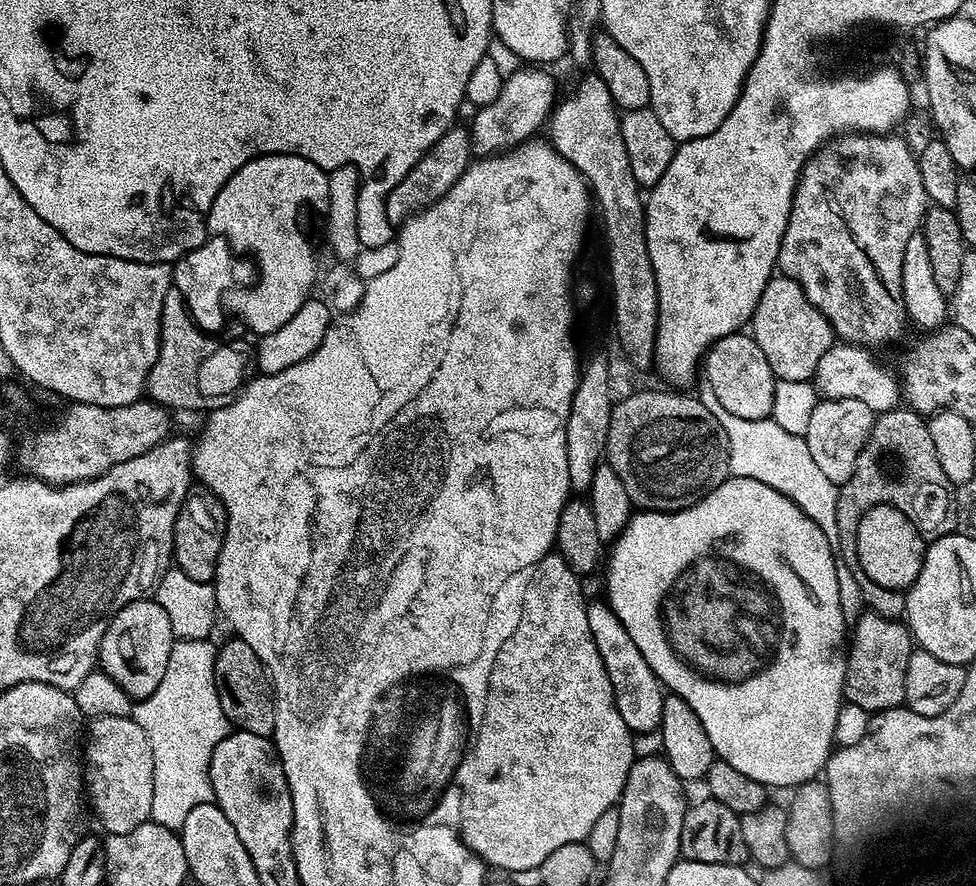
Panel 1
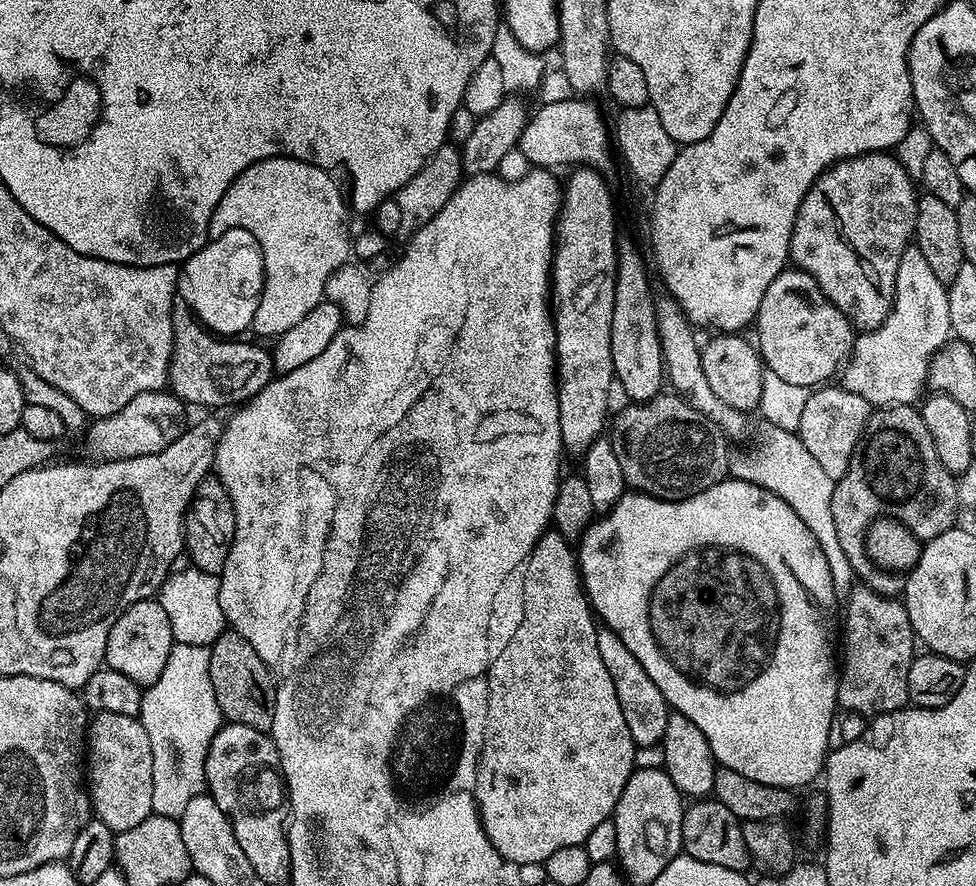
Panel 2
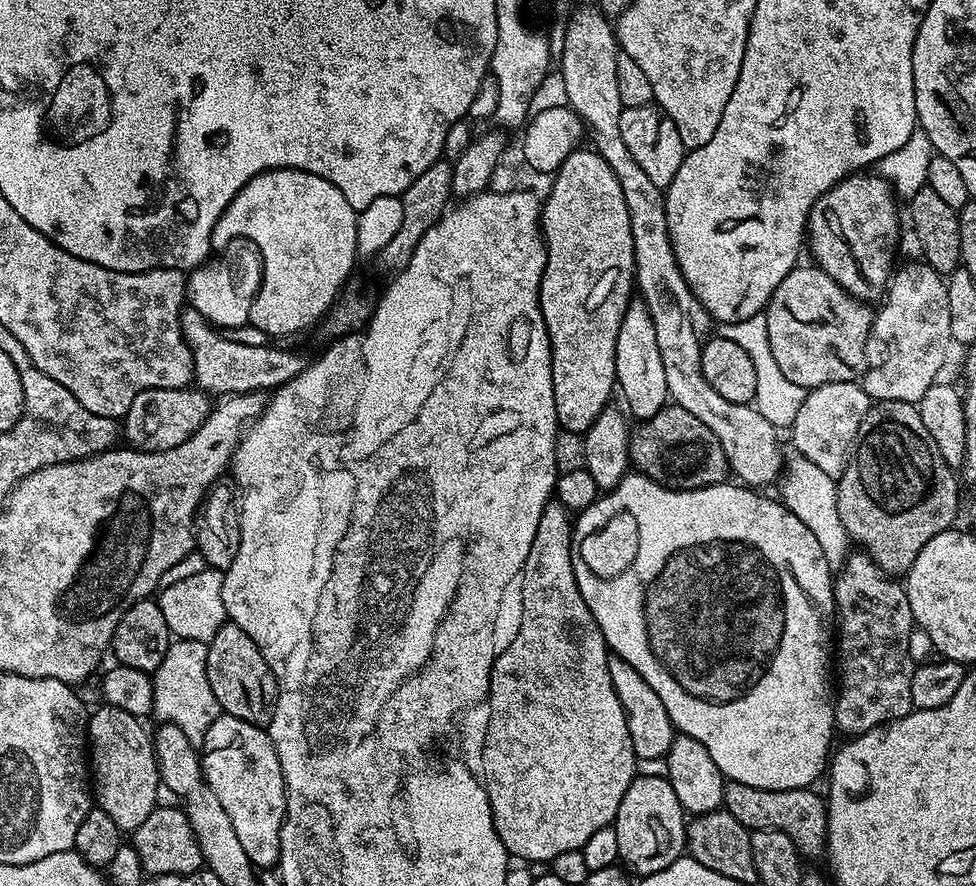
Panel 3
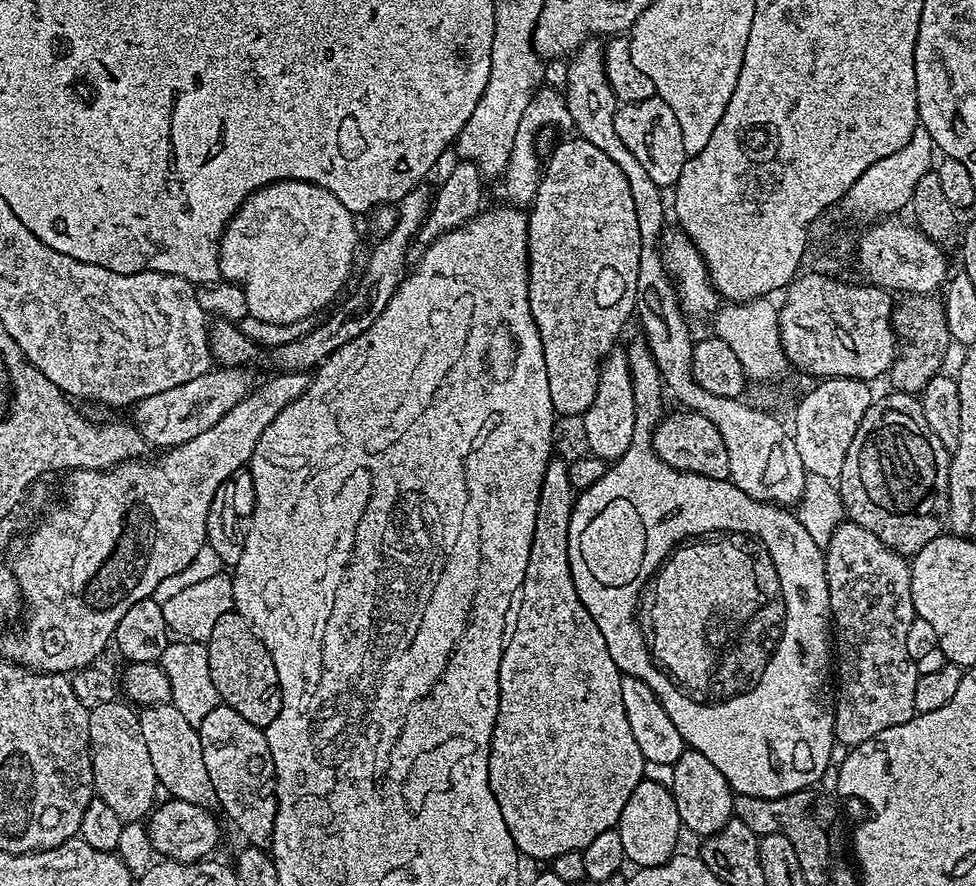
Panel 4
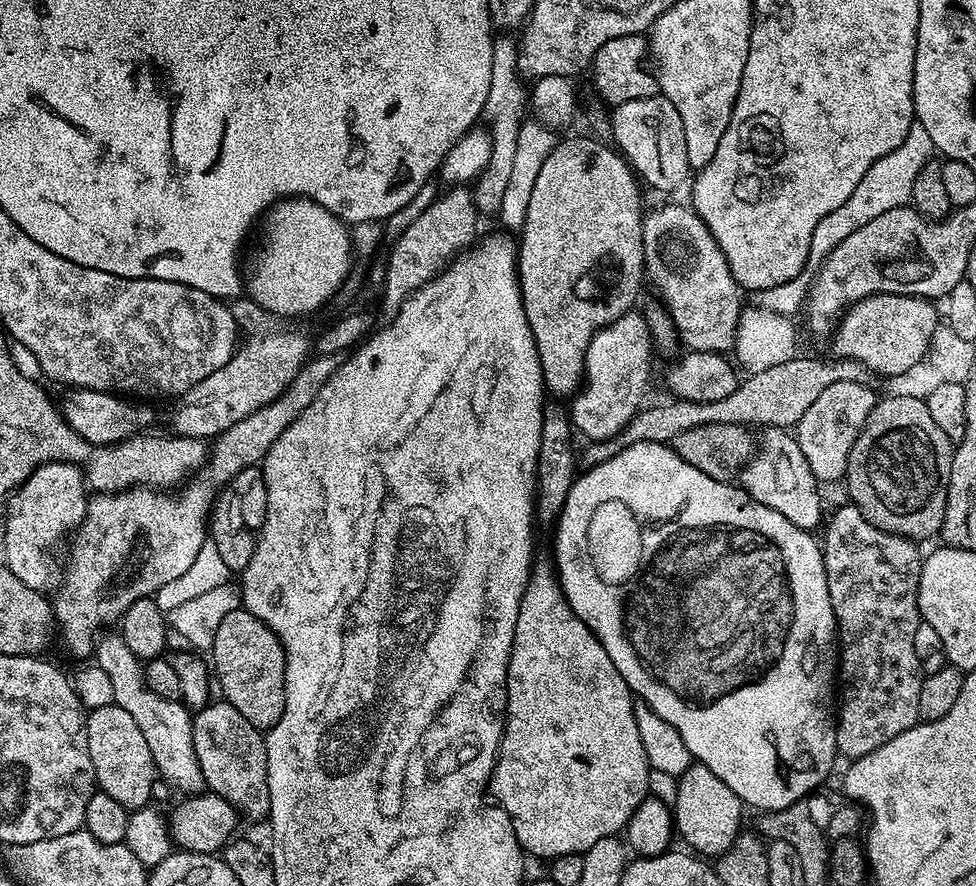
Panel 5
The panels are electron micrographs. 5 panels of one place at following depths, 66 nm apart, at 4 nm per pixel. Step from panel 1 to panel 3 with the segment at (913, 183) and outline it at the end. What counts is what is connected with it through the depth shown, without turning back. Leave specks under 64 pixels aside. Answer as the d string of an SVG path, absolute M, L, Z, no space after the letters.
M849 174L844 177L843 180L837 182L837 184L830 190L826 190L826 194L822 194L818 198L818 202L814 202L814 206L810 210L808 215L808 227L806 229L806 248L812 251L815 267L821 268L826 274L830 274L830 278L834 278L834 282L838 282L838 286L842 286L851 296L856 297L857 300L865 302L873 302L872 300L879 301L881 297L887 293L890 283L890 277L894 271L894 263L892 264L892 247L896 244L896 239L900 236L900 212L902 216L902 208L898 203L898 197L891 184L879 174Z

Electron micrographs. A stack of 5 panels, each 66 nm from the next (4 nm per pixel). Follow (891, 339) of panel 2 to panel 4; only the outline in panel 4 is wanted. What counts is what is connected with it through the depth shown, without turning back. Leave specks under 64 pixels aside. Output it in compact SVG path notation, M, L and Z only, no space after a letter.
M908 294L895 305L892 326L902 347L890 373L891 387L913 394L919 393L930 382L932 376L941 371L940 363L948 352L948 344L953 343L950 330L946 326L946 310L943 299L936 294Z

